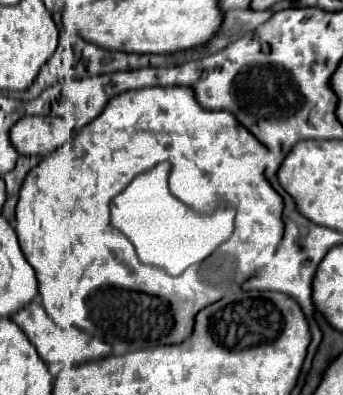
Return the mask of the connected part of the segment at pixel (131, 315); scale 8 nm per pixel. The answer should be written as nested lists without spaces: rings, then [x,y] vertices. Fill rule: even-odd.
[[[153,86],[131,90],[111,98],[105,110],[81,130],[73,140],[73,150],[69,144],[57,148],[49,154],[39,166],[35,166],[21,188],[19,204],[17,204],[17,236],[21,250],[27,262],[37,272],[39,296],[47,310],[47,314],[63,328],[67,320],[71,326],[103,340],[113,346],[115,354],[135,352],[141,348],[151,348],[151,344],[167,346],[181,344],[193,334],[195,316],[205,306],[217,302],[223,294],[219,288],[211,284],[203,284],[197,272],[185,270],[181,278],[185,278],[185,298],[189,294],[189,302],[185,308],[175,308],[175,292],[179,292],[179,276],[169,276],[159,266],[139,262],[133,244],[109,224],[109,202],[117,196],[137,174],[153,168],[157,162],[171,162],[175,170],[175,178],[183,178],[183,168],[199,168],[207,178],[207,186],[197,188],[195,194],[185,194],[175,188],[175,196],[185,200],[187,204],[215,204],[219,200],[227,202],[235,208],[235,232],[233,236],[219,246],[221,254],[235,258],[235,282],[243,284],[249,280],[259,268],[263,268],[269,258],[275,254],[283,232],[283,198],[273,190],[269,180],[265,178],[265,166],[269,150],[249,132],[231,112],[211,112],[199,106],[189,86]]]

